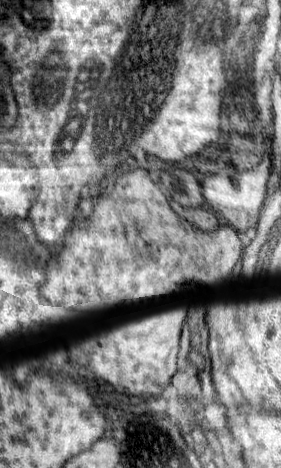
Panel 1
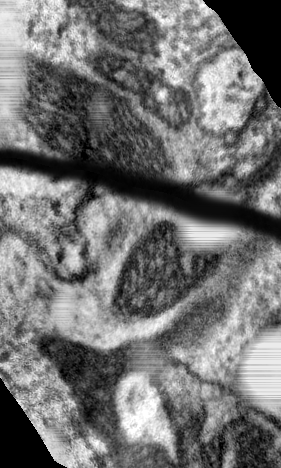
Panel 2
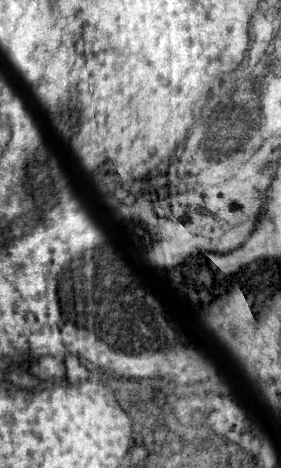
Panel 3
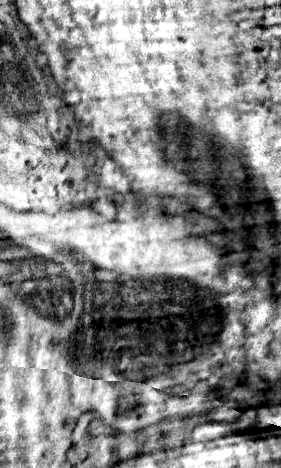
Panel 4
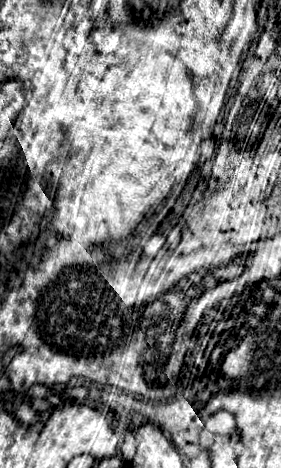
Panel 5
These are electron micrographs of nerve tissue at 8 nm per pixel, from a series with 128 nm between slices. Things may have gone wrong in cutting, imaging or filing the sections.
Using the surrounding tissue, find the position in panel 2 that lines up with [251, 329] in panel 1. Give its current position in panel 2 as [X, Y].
[95, 423]

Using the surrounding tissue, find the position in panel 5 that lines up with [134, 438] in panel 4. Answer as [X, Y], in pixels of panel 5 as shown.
[151, 413]

